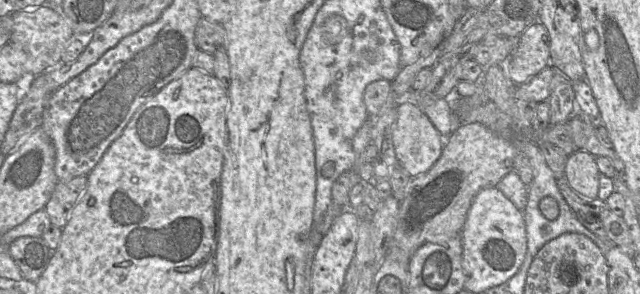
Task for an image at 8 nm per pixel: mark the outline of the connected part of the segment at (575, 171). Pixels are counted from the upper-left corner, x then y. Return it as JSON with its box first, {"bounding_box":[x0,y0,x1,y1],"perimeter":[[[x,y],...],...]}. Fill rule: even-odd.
{"bounding_box":[564,150,600,199],"perimeter":[[[577,150],[568,156],[564,177],[570,188],[585,199],[595,199],[598,194],[600,173],[595,157],[585,150]]]}

